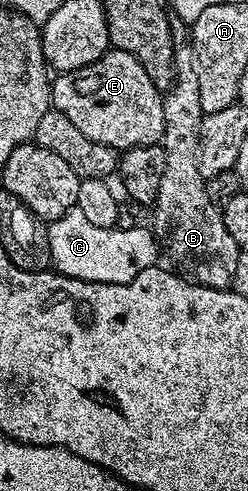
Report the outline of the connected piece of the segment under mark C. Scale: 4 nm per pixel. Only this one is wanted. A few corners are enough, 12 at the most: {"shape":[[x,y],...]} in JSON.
{"shape":[[77,205],[50,220],[51,267],[128,283],[156,266],[150,226],[92,225]]}

